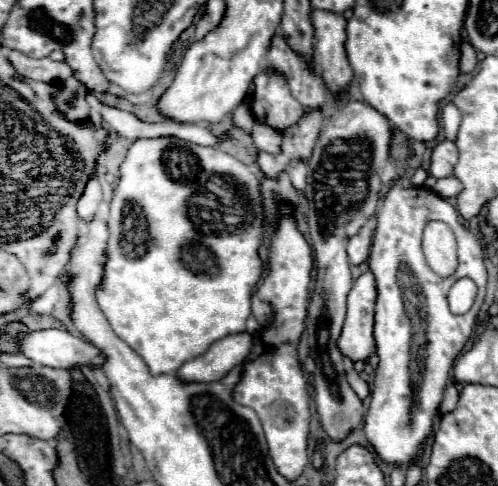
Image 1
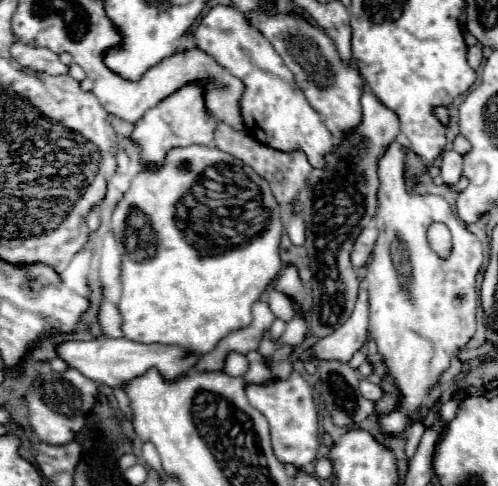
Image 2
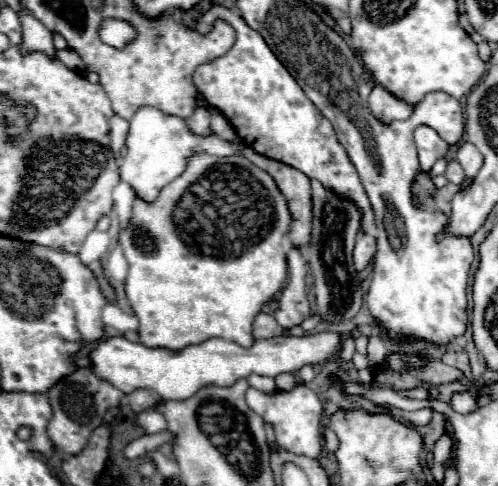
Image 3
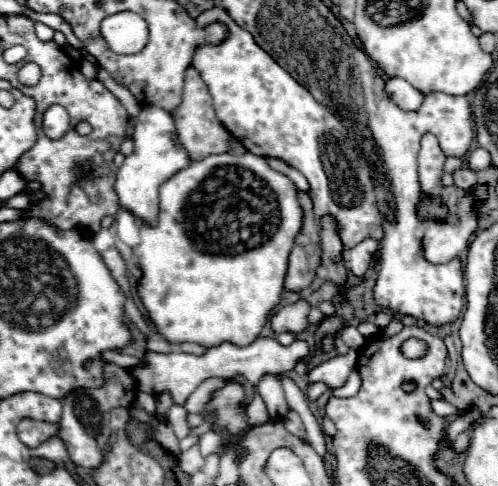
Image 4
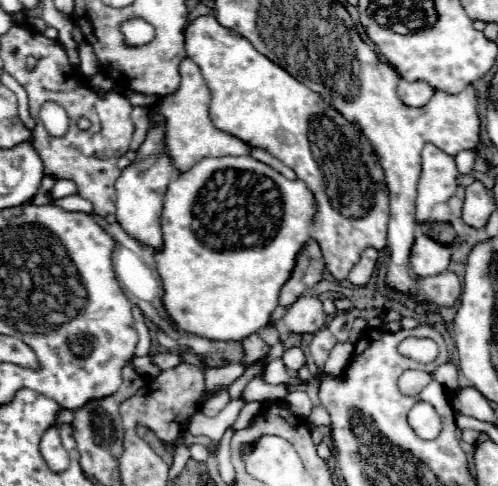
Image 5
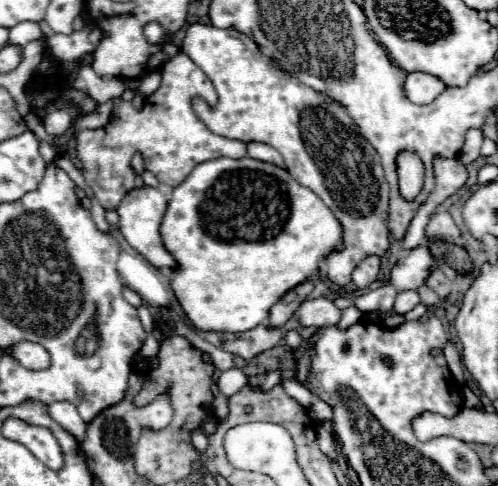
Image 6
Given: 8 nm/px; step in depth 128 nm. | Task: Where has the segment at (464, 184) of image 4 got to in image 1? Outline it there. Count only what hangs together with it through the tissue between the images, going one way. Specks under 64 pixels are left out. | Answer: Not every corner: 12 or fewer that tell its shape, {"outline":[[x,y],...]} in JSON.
{"outline":[[442,140],[432,152],[430,174],[452,178],[456,144]]}

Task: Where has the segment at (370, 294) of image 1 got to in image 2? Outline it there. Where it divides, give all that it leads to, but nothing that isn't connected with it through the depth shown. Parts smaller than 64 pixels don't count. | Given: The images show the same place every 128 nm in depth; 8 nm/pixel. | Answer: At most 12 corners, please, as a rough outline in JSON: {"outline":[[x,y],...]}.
{"outline":[[368,296],[334,334],[304,348],[290,360],[342,360],[368,340]]}

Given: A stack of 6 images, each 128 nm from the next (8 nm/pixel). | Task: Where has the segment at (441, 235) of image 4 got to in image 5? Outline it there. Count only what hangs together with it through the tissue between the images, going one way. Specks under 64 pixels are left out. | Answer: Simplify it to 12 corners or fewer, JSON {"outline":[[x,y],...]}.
{"outline":[[418,234],[410,252],[416,278],[436,276],[450,262],[450,246]]}

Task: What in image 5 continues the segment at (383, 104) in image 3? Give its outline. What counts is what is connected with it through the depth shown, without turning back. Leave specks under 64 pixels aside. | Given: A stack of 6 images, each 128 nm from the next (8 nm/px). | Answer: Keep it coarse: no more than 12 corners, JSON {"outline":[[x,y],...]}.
{"outline":[[400,80],[398,96],[404,104],[418,108],[428,104],[434,88]]}

